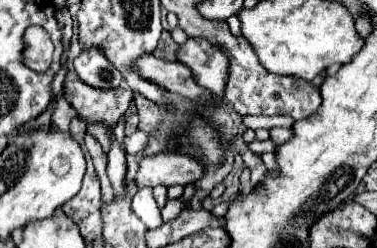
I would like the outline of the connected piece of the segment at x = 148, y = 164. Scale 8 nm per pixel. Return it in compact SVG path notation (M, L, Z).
M166 152L158 156L144 156L138 162L138 172L134 178L134 184L138 188L154 188L158 184L162 186L174 186L174 184L192 184L198 178L202 178L202 166L198 166L196 158L186 158L186 154L178 152Z

